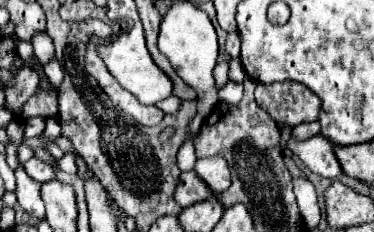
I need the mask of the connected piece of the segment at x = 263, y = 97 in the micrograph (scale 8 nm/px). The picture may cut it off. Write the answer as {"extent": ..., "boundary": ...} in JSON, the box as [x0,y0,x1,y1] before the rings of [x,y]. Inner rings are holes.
{"extent":[256,80,320,126],"boundary":[[[294,80],[286,82],[276,82],[276,84],[258,84],[256,86],[256,104],[264,108],[278,124],[288,124],[288,126],[298,126],[302,122],[314,122],[318,120],[320,114],[320,98],[308,90],[304,84],[298,84]]]}

